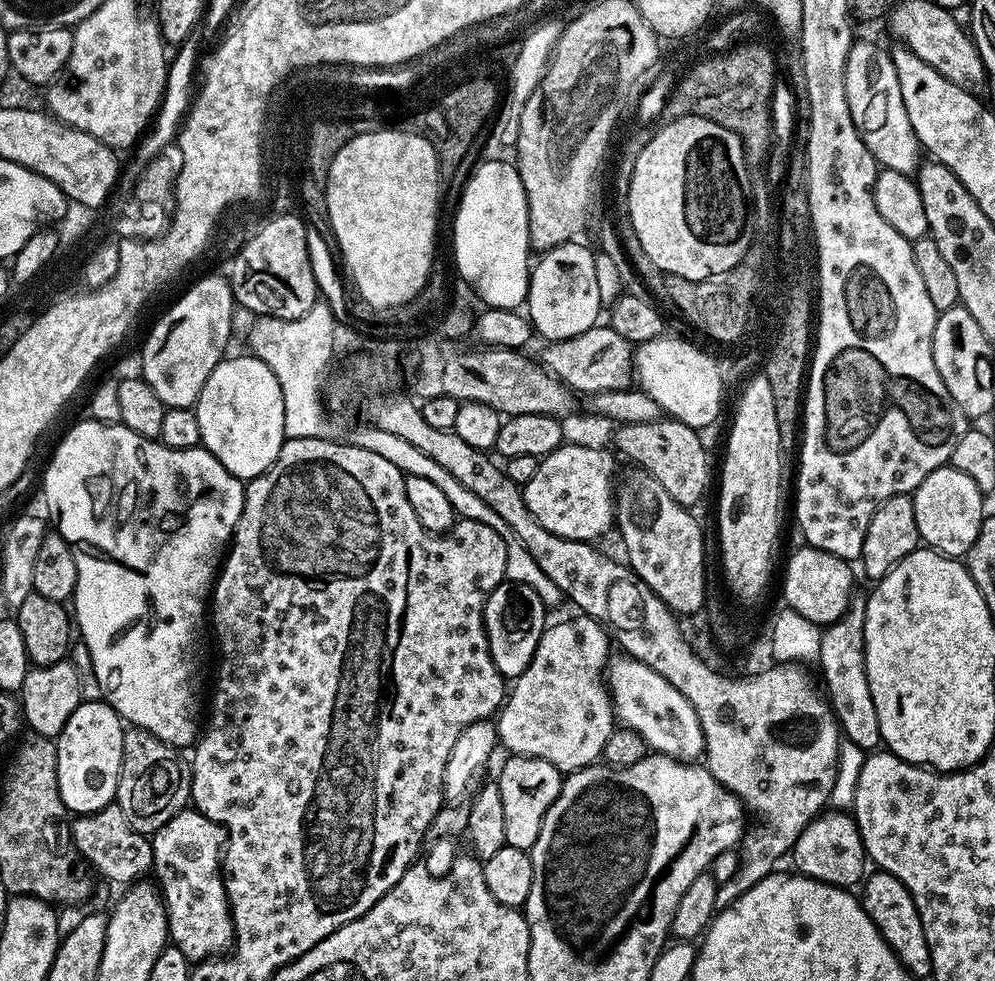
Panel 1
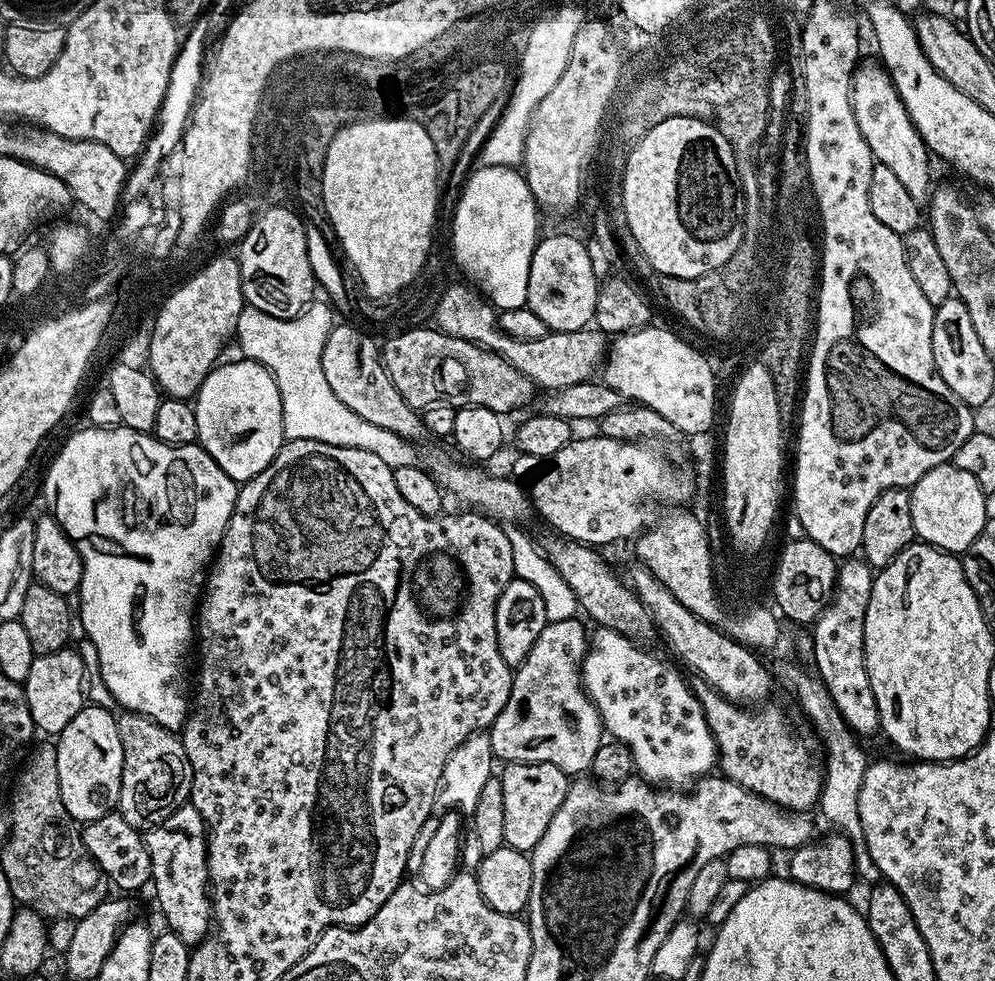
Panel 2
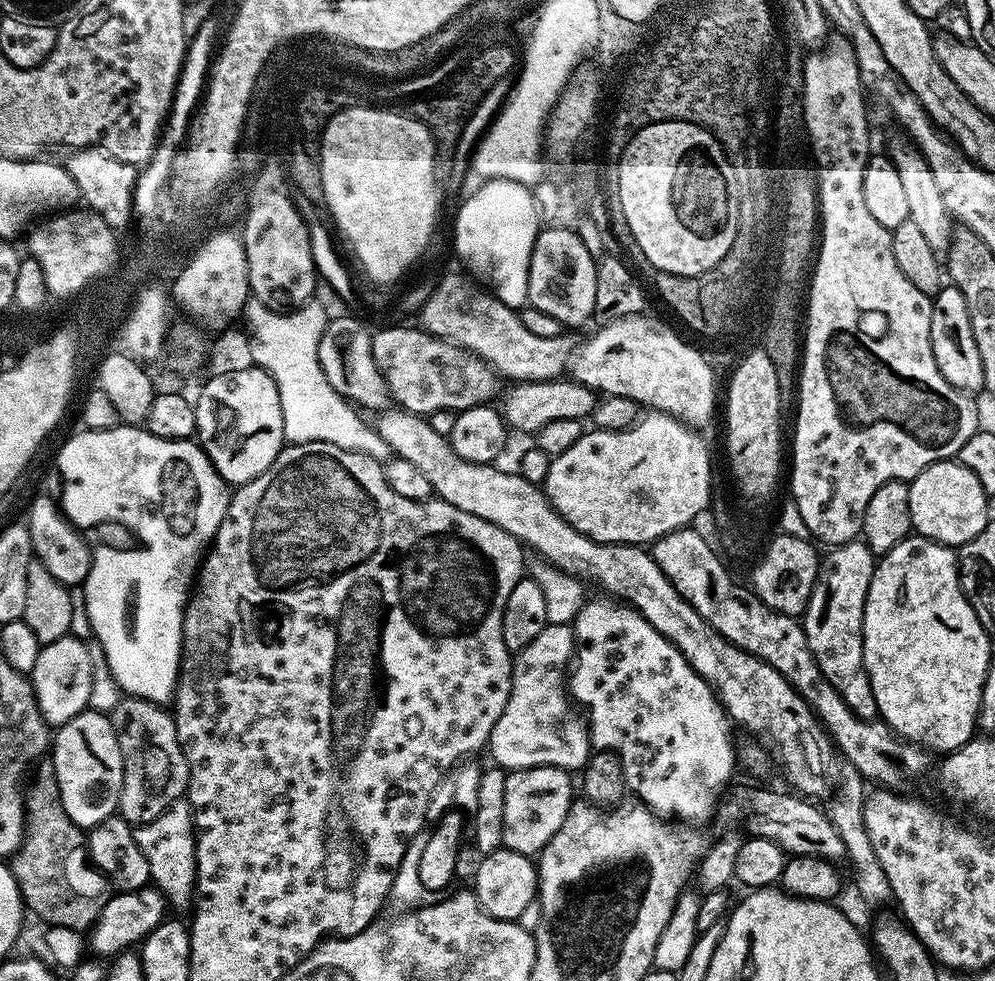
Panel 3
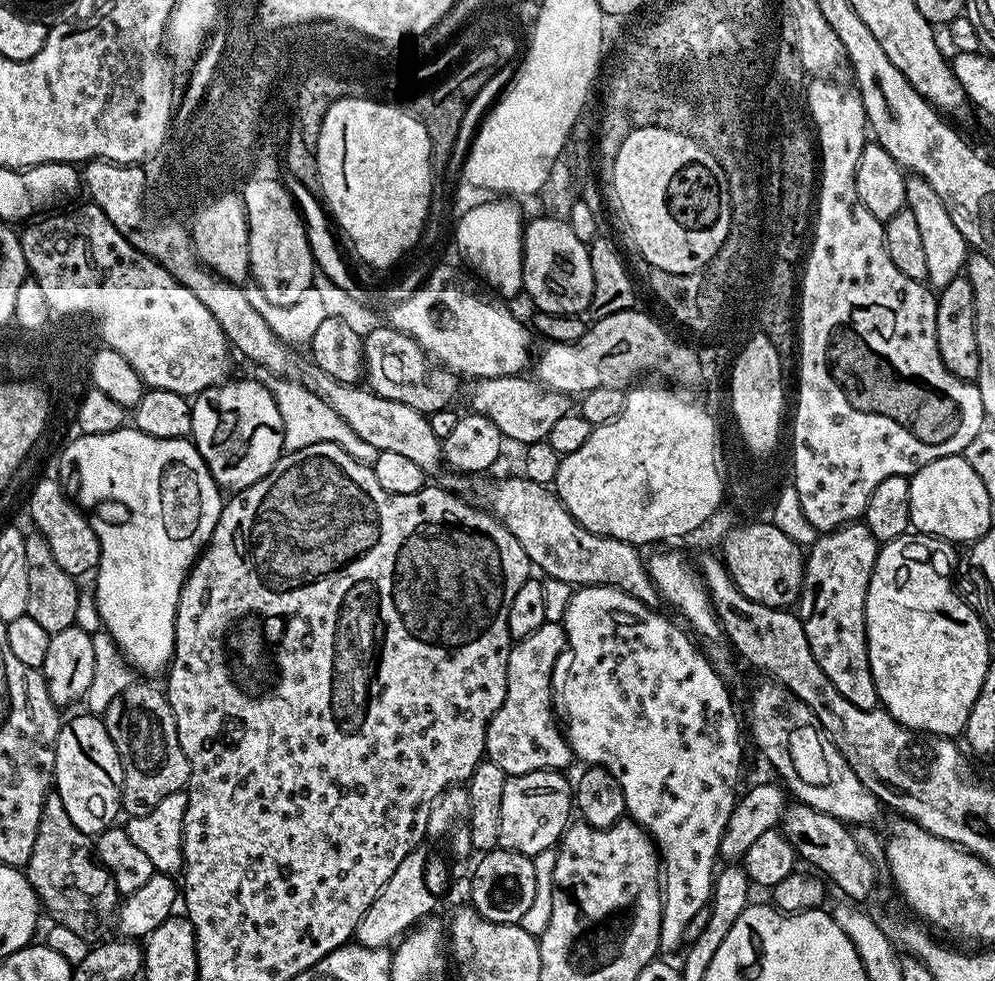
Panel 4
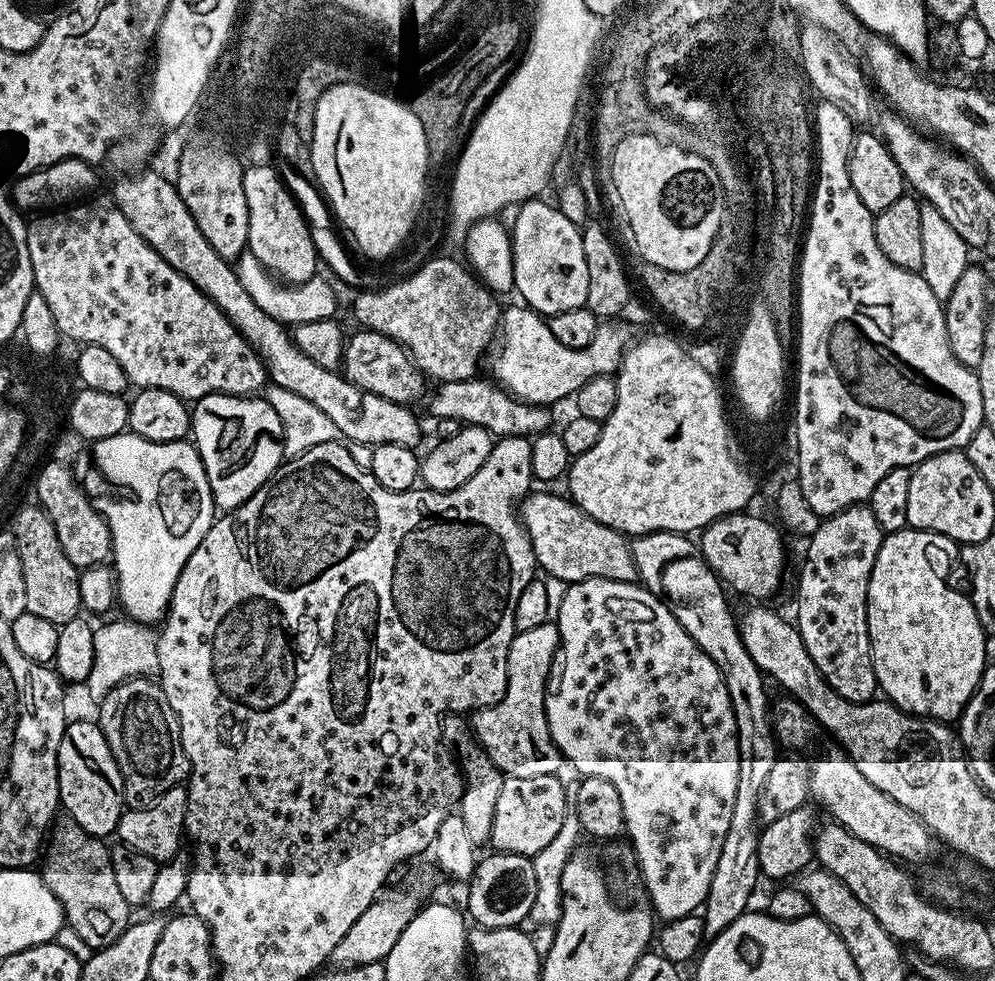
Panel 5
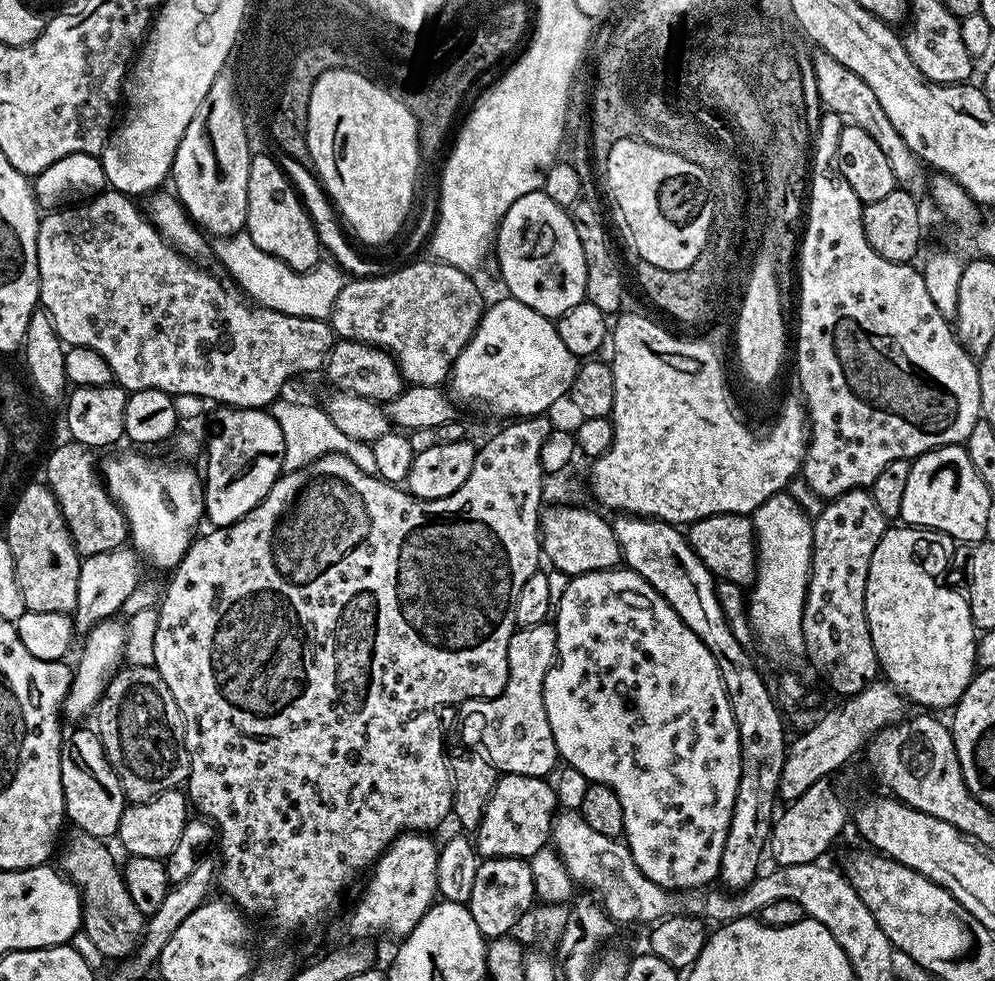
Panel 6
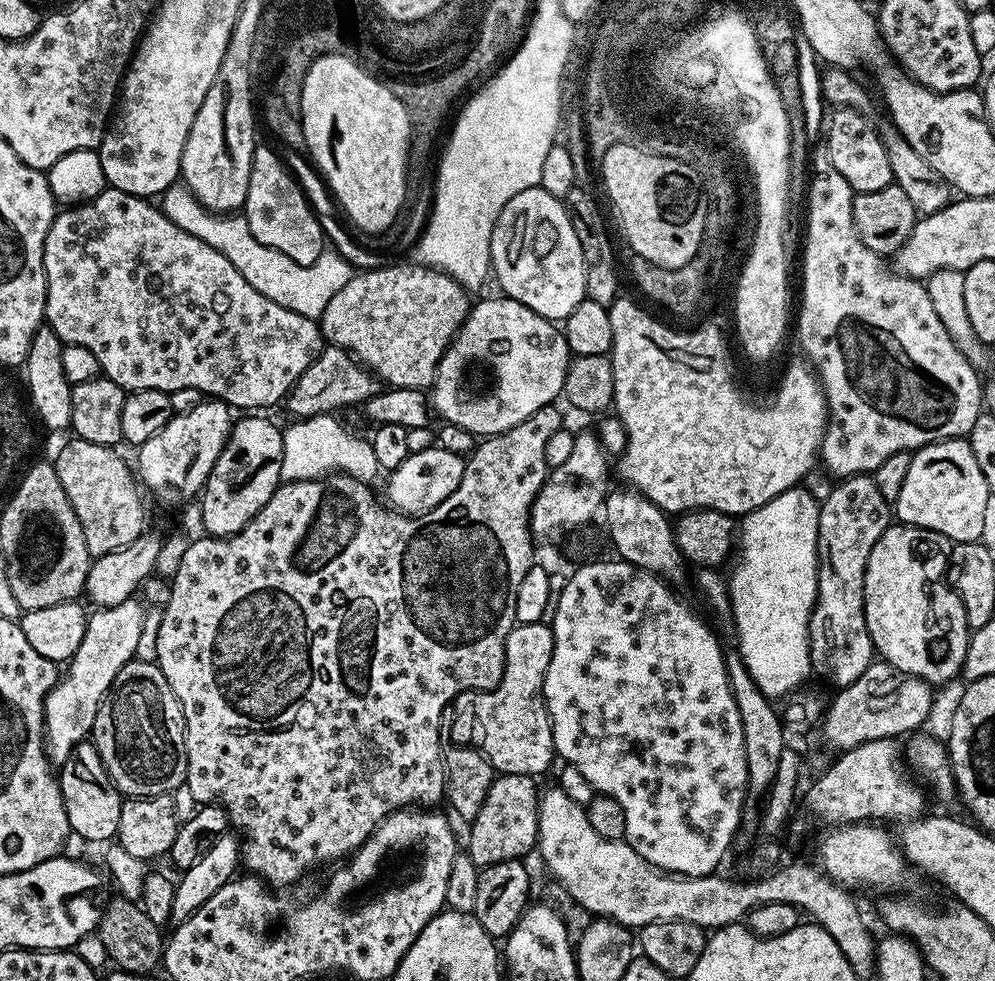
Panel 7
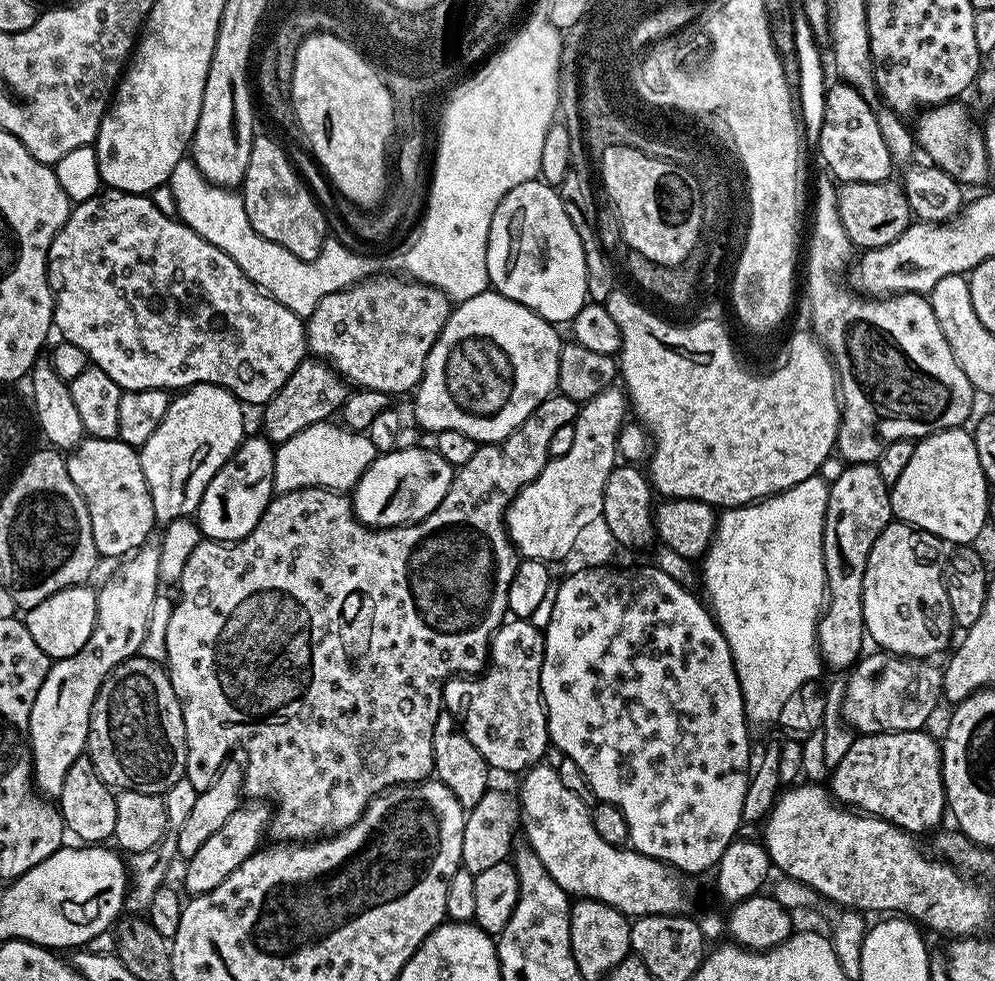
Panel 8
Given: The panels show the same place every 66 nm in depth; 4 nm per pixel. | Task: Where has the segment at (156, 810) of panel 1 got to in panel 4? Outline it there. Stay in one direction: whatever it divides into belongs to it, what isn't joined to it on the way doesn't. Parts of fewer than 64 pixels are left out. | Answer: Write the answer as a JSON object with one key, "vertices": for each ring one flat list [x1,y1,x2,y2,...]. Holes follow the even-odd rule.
{"vertices":[[135,682,105,709,102,719,122,762,124,795,122,808,129,817,150,814,166,794,181,791,192,769,178,742,178,730,167,695,148,684]]}

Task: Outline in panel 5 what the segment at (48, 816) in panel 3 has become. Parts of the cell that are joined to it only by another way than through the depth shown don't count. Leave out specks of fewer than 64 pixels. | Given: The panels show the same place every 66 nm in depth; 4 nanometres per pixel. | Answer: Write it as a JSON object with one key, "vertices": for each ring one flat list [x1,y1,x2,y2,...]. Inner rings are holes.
{"vertices":[[67,814,57,815,53,819,46,844,47,848,42,856,42,875,46,886,50,886,54,898,58,898,62,906,67,927,72,928,93,950,110,946,128,929,130,906,126,898,122,898,122,893,118,890,118,881,114,879,109,845,104,845,107,843,101,837,92,836,86,830,82,830,82,826,78,826,78,822,74,822,74,818]]}

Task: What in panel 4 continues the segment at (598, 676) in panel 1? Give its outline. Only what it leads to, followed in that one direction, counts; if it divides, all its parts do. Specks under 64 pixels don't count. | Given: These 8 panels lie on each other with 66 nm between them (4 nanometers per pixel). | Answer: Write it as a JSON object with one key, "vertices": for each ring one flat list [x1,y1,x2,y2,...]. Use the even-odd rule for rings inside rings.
{"vertices":[[545,623,534,630,534,634,526,634,526,638,515,641,508,652,508,685,506,698,488,723,488,733,484,743,487,755,509,776,521,776,527,772,543,772,545,770,564,770,568,763,573,763,572,748,564,738,561,725,554,715,554,684,552,688,552,671,556,663,566,652,563,623]]}

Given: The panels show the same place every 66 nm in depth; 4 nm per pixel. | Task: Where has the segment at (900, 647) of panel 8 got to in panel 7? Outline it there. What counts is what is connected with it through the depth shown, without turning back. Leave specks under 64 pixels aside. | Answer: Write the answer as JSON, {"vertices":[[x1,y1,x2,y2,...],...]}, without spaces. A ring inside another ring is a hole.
{"vertices":[[896,522,885,530,878,542,874,542,874,550,870,550,870,558,866,562,864,617,875,655,899,672,916,676,933,686,961,675,970,639,966,610,958,594,944,581,953,547,953,541,934,530]]}

